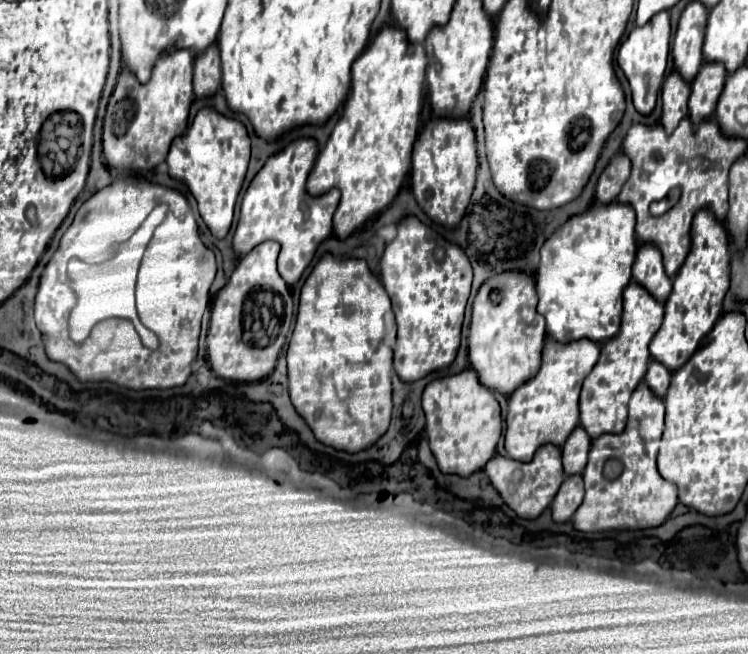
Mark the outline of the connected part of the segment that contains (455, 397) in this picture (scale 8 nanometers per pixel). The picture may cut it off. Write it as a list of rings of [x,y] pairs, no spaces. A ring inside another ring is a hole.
[[[475,369],[431,381],[423,391],[423,411],[427,417],[427,439],[443,473],[469,477],[493,457],[503,427],[501,409],[493,391],[479,381]]]

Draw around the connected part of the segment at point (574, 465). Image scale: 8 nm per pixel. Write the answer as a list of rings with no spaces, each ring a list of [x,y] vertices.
[[[581,425],[575,427],[573,433],[567,437],[567,441],[561,447],[561,451],[563,451],[563,469],[565,469],[567,475],[583,473],[585,463],[587,463],[589,447],[591,447],[591,437],[587,435],[587,431]]]

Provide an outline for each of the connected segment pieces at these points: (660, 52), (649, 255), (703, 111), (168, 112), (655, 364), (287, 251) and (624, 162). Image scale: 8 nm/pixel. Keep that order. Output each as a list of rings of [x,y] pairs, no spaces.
[[[661,11],[649,19],[643,27],[635,27],[629,37],[621,43],[617,63],[623,69],[623,73],[629,79],[631,93],[633,93],[633,105],[639,113],[647,115],[653,111],[657,103],[657,95],[663,83],[665,67],[667,67],[667,55],[669,55],[669,41],[671,41],[671,25],[669,25],[669,11]]]
[[[643,243],[639,245],[635,263],[633,263],[633,279],[643,285],[657,301],[665,301],[671,291],[671,279],[665,273],[663,257],[657,245]]]
[[[705,61],[691,81],[691,97],[689,97],[689,119],[693,125],[709,119],[715,111],[717,99],[725,85],[725,65],[723,63],[709,63]]]
[[[173,47],[159,55],[159,59],[155,61],[151,69],[151,79],[147,83],[139,83],[135,73],[129,71],[127,67],[121,69],[117,85],[107,105],[105,121],[103,121],[103,155],[111,167],[133,171],[133,173],[143,173],[143,171],[155,169],[167,157],[171,141],[177,135],[181,135],[187,127],[189,105],[193,101],[191,79],[193,79],[193,53],[189,49],[179,49],[179,47]]]
[[[653,359],[649,363],[647,375],[645,375],[645,383],[653,389],[655,395],[663,397],[665,391],[667,391],[667,387],[669,387],[669,381],[671,381],[671,371],[663,363],[659,363],[659,361]]]
[[[301,137],[291,141],[283,151],[271,155],[259,173],[253,177],[241,201],[241,215],[233,237],[233,249],[241,255],[249,253],[263,241],[277,241],[281,245],[279,273],[293,285],[311,263],[317,245],[333,231],[333,213],[339,203],[339,191],[331,189],[323,195],[309,195],[305,191],[307,175],[317,157],[317,141],[313,137]]]
[[[621,151],[615,153],[615,157],[609,161],[609,165],[603,169],[599,177],[595,199],[599,203],[615,201],[623,183],[629,179],[629,173],[631,173],[631,159]]]

